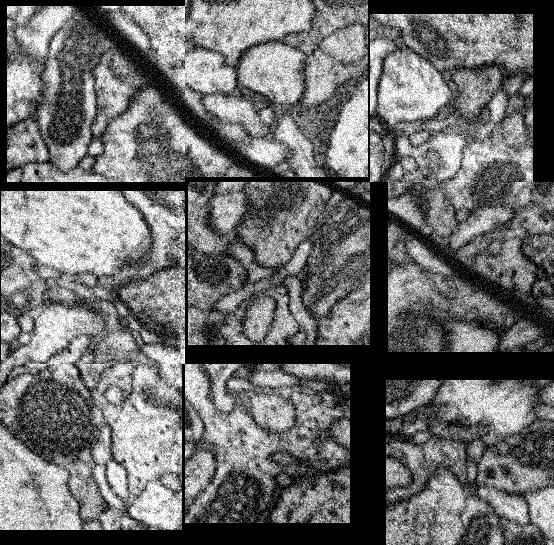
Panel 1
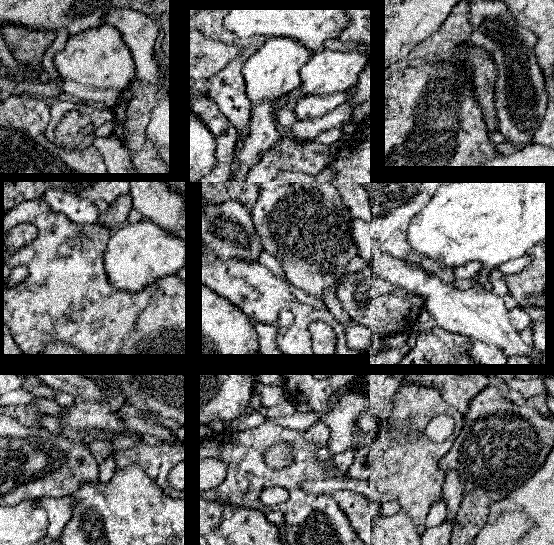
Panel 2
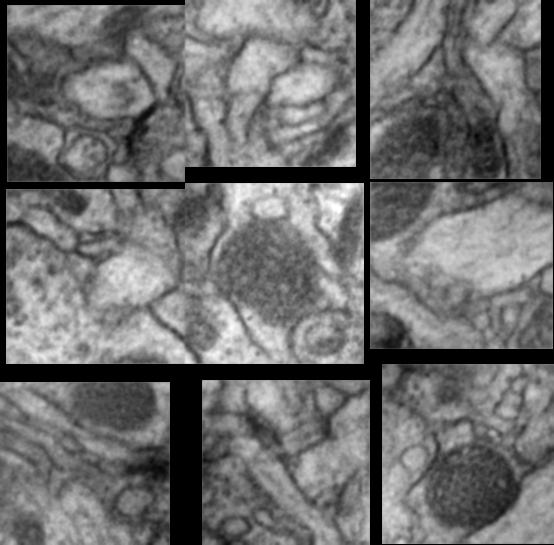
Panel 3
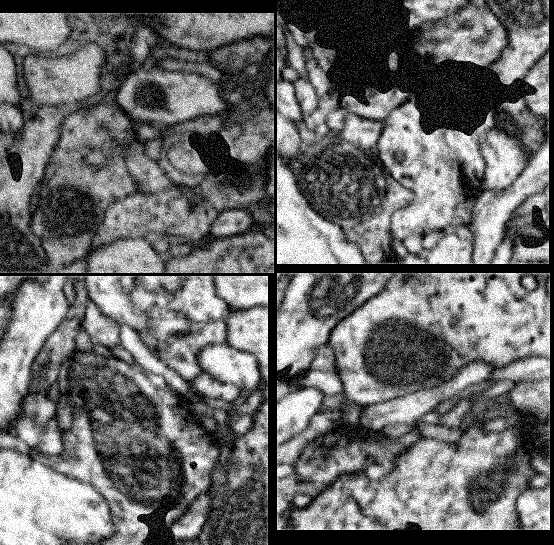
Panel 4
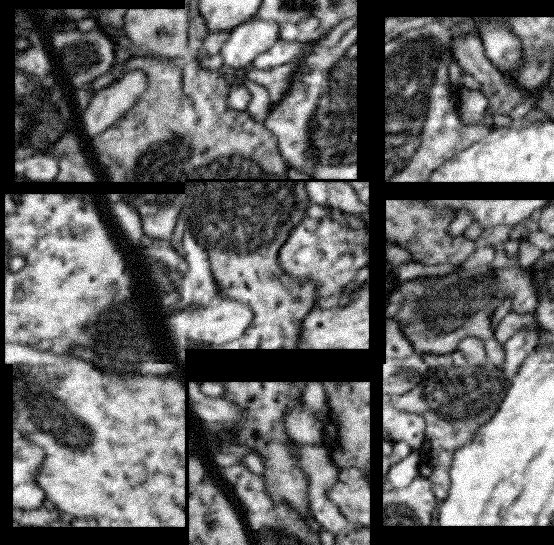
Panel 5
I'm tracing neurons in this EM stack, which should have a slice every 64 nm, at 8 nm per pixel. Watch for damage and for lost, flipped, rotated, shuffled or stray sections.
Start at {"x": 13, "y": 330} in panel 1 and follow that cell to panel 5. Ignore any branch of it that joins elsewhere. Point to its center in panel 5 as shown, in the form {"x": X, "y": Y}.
{"x": 524, "y": 343}

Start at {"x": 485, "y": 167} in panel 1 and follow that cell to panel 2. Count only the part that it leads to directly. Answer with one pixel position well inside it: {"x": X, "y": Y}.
{"x": 5, "y": 145}

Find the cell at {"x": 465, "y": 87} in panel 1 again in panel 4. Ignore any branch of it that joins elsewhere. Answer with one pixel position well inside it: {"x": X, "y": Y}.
{"x": 233, "y": 59}

